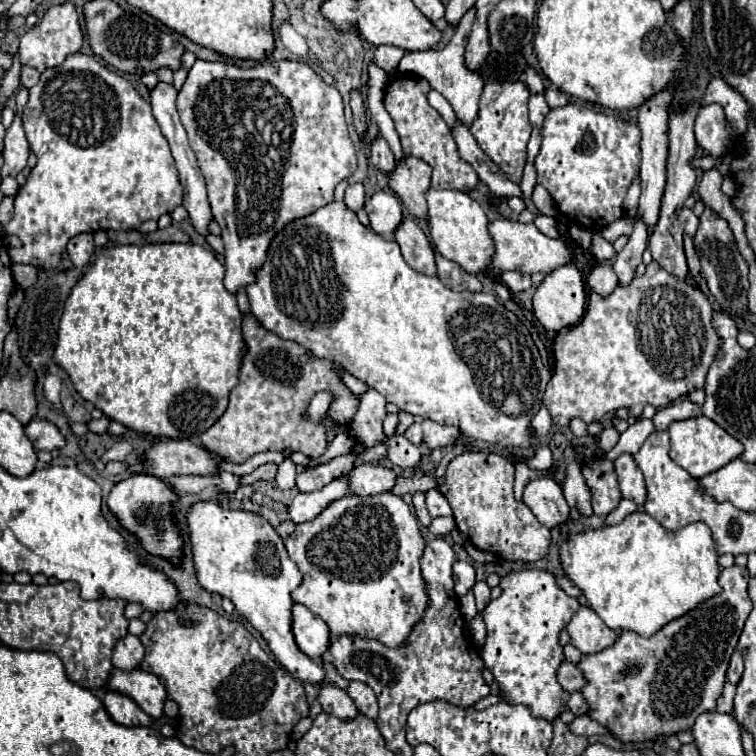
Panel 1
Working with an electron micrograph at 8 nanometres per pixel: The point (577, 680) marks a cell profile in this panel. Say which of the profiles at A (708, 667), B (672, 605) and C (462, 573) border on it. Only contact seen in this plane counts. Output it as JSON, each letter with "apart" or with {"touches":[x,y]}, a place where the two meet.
{"A":{"touches":[583,676]},"B":"apart","C":"apart"}

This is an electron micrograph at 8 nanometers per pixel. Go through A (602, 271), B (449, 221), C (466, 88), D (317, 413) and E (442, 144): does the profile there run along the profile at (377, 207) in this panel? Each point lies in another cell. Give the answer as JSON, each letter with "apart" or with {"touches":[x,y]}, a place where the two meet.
{"A":"apart","B":"apart","C":"apart","D":"apart","E":"apart"}

